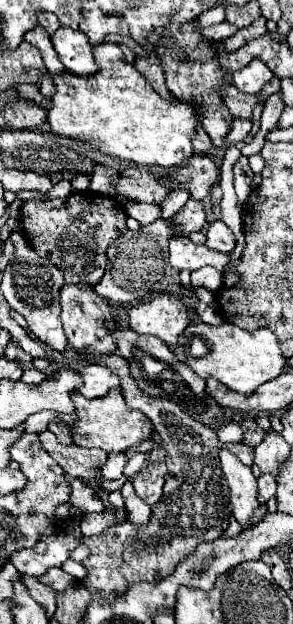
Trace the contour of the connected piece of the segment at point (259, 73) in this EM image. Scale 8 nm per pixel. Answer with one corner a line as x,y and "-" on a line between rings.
254,59
244,69
236,71
230,81
240,93
256,95
270,79
272,79
272,71
260,59

